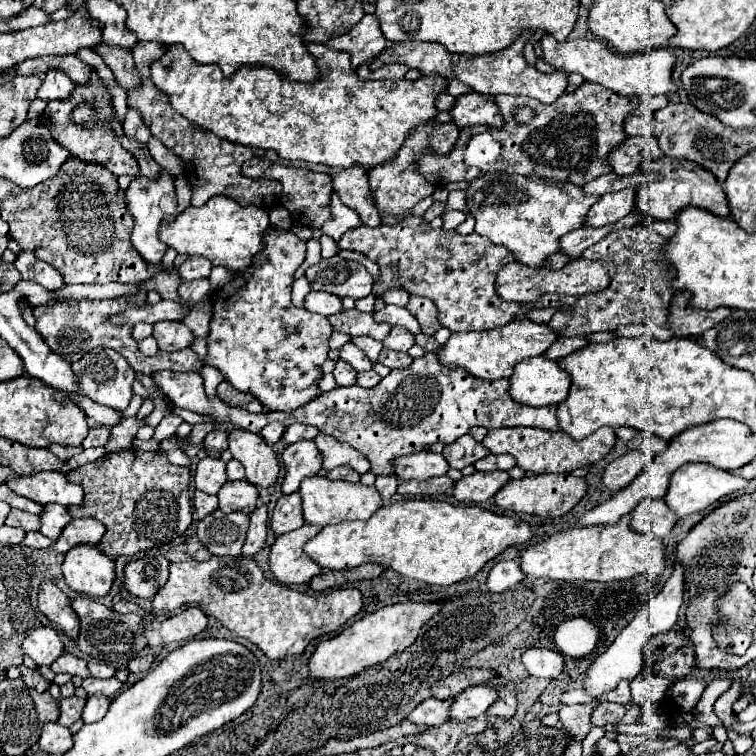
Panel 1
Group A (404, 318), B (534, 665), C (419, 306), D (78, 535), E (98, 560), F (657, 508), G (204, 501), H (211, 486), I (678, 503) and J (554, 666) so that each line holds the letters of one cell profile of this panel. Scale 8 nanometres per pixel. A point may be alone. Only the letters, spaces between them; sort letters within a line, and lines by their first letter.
A
B J
C
D
E
F
G
H
I

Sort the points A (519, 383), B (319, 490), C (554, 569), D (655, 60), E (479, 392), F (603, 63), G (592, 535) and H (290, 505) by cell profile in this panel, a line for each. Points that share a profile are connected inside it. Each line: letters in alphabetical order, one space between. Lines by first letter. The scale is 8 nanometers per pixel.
A
B
C G
D F
E
H

